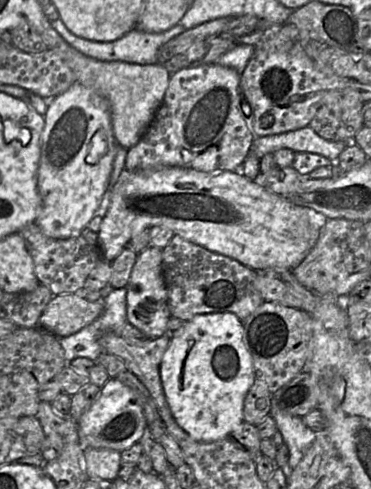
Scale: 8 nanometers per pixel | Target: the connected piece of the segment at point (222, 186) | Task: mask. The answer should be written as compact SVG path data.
M154 167L140 171L124 169L112 189L111 201L98 231L102 258L112 262L130 239L145 228L165 226L184 240L227 256L253 269L297 267L316 244L328 218L311 208L294 204L266 189L239 171L203 172L185 167Z

